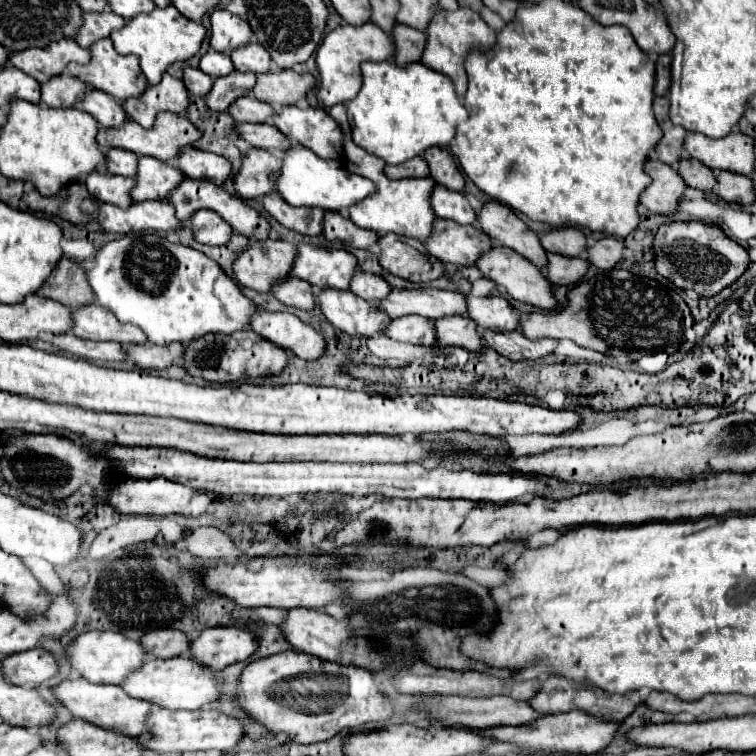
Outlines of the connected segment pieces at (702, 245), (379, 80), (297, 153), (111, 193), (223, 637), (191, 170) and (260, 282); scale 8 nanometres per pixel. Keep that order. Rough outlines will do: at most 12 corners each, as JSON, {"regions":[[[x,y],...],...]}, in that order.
{"regions":[[[718,225],[658,227],[656,271],[714,297],[748,267]],[[366,61],[352,139],[388,165],[446,147],[468,119],[422,63]],[[302,145],[282,151],[276,191],[292,207],[346,211],[374,185]],[[92,171],[86,189],[100,203],[132,205],[132,179]],[[234,625],[204,629],[192,657],[212,669],[246,661],[258,637]],[[182,147],[174,165],[190,179],[222,185],[230,163],[196,147]],[[256,241],[236,255],[240,285],[268,293],[290,275],[294,243]]]}

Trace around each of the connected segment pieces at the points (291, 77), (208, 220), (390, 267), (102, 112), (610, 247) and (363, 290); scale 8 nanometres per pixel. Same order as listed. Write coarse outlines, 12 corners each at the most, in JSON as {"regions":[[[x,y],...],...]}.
{"regions":[[[292,69],[256,75],[252,93],[272,107],[294,105],[316,81]],[[214,211],[188,219],[194,239],[224,245],[232,227]],[[388,233],[378,239],[380,265],[412,283],[442,275],[420,241]],[[88,89],[78,109],[100,127],[126,121],[122,105],[104,91]],[[602,237],[586,247],[590,265],[608,271],[622,259],[624,245]],[[356,271],[350,291],[370,303],[384,299],[390,285],[380,275]]]}

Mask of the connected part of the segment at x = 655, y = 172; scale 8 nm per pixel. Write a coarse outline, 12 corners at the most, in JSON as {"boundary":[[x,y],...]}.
{"boundary":[[646,159],[652,183],[640,203],[674,213],[686,183],[672,165]]}

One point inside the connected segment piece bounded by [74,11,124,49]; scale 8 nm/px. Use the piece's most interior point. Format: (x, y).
(95, 26)

